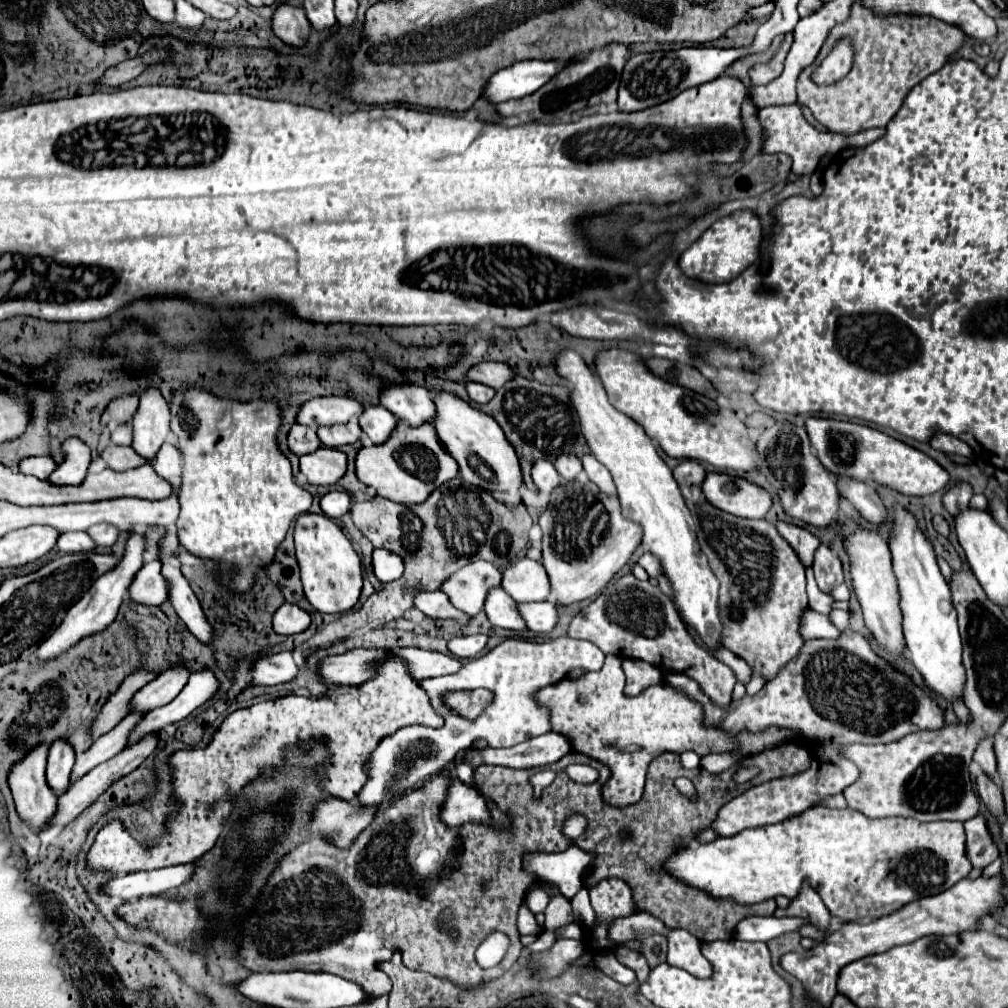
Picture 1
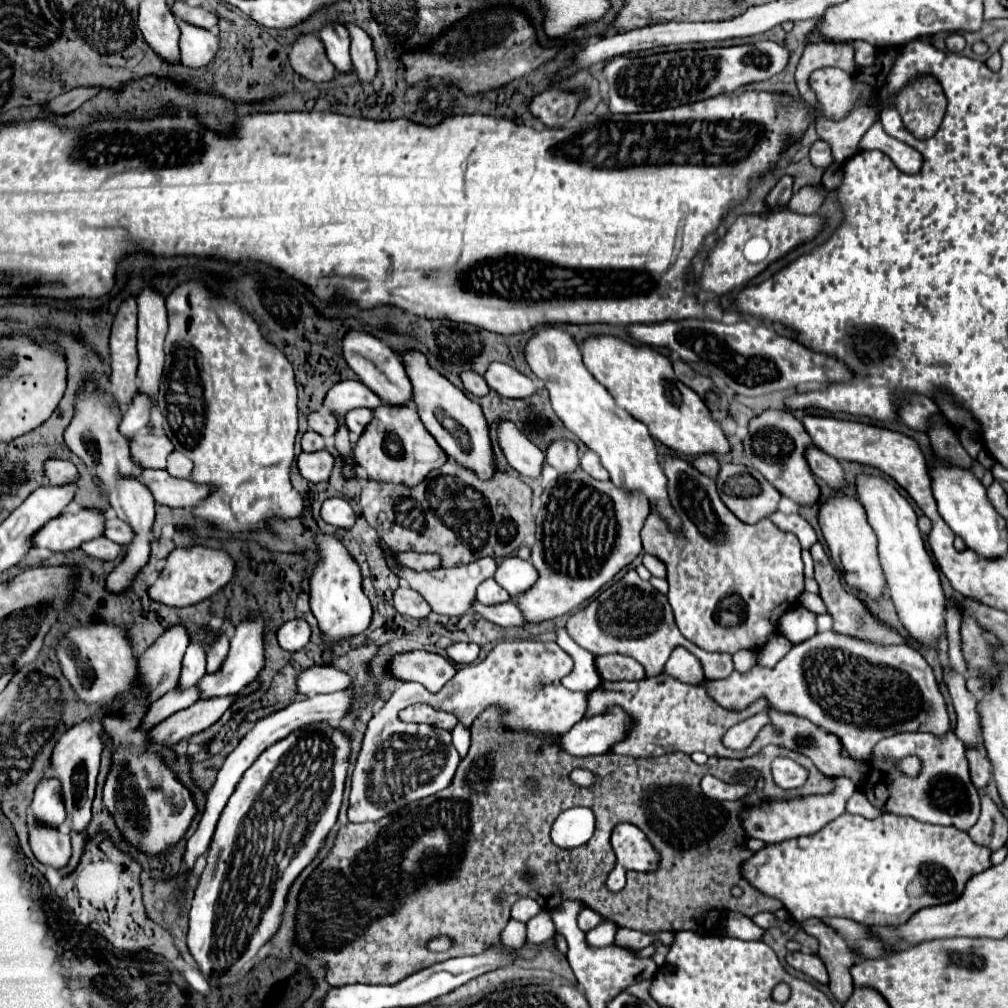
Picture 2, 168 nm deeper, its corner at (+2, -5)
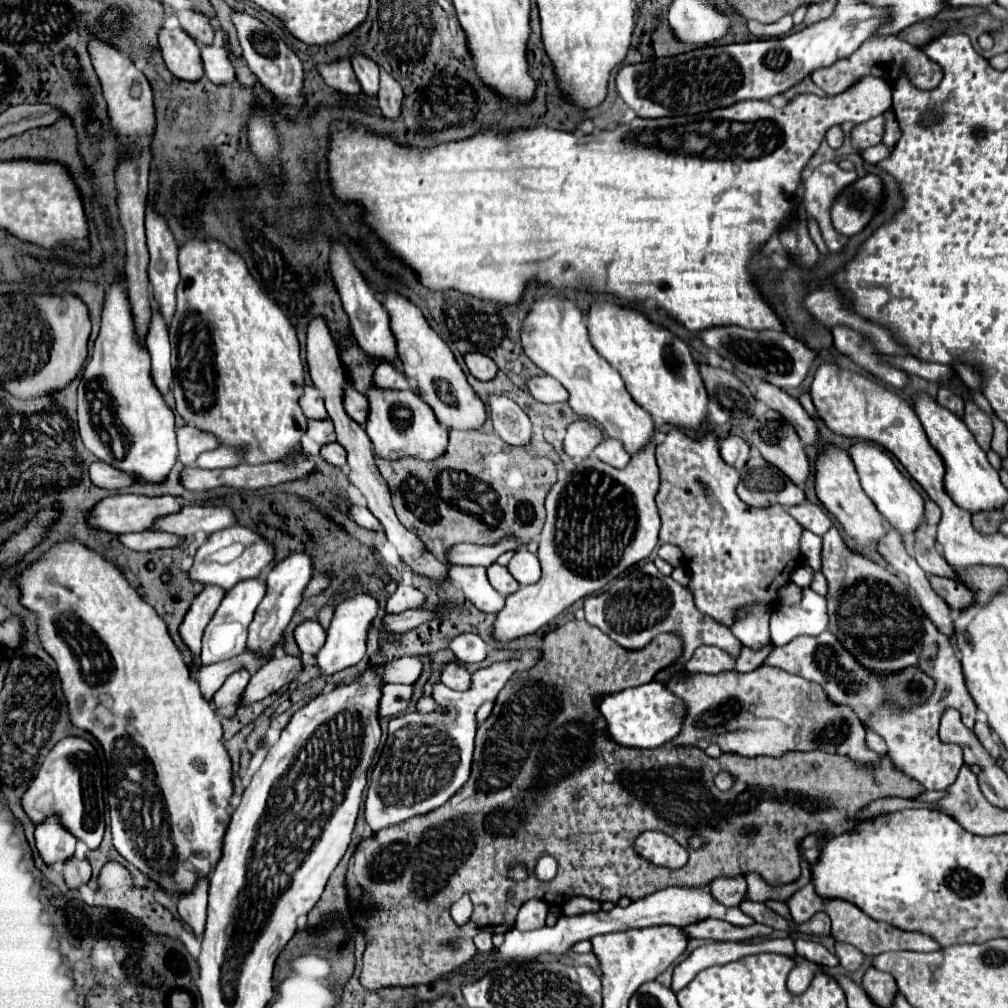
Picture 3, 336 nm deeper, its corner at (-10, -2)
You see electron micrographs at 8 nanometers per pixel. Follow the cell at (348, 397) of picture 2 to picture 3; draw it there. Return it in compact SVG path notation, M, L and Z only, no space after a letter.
M380 363L374 371L374 385L380 389L410 389L408 377L392 363Z

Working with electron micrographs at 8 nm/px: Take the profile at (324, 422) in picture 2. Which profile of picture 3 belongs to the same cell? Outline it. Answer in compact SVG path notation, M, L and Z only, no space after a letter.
M304 385L304 395L300 397L300 407L302 407L304 415L310 419L326 419L328 417L322 395L312 385Z

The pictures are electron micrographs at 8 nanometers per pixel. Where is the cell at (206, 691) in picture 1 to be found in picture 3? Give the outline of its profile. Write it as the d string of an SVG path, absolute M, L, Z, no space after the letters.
M292 553L286 559L278 561L266 575L266 585L268 591L264 595L264 599L260 601L256 615L250 623L250 635L248 635L248 647L256 653L270 653L272 647L280 641L284 627L290 623L296 607L300 605L300 595L304 591L304 587L308 585L310 577L312 577L312 569L314 569L314 561L310 557L310 553Z

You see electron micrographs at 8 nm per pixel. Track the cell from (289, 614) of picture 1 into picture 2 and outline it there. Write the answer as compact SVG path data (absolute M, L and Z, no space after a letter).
M288 620L278 628L278 644L288 650L288 652L296 652L300 648L304 648L310 640L310 626L306 620Z

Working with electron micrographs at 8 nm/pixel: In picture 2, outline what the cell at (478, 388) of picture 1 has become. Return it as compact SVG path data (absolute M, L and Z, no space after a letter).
M464 372L464 374L460 374L460 378L462 378L462 382L464 382L464 388L466 388L472 396L476 396L476 398L482 398L482 396L486 396L486 394L490 392L490 388L488 388L488 384L484 382L484 378L482 378L480 374L476 374L476 372Z

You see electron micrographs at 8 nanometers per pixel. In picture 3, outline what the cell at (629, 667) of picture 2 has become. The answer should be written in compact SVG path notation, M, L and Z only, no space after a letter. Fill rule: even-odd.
M568 621L566 625L546 633L542 637L542 659L536 667L528 669L528 671L520 671L520 675L512 675L512 679L504 685L504 689L500 691L500 695L494 701L494 709L490 713L490 717L478 727L476 733L476 749L474 749L474 763L472 763L472 775L468 779L468 783L464 783L464 787L456 793L456 797L452 797L448 801L448 805L442 805L440 809L422 815L422 817L412 817L408 819L404 825L398 827L390 827L384 829L380 833L376 833L370 839L364 839L358 845L358 851L352 855L350 865L348 865L348 873L346 873L346 885L348 885L348 901L350 901L350 911L354 917L354 923L358 927L364 927L364 931L368 933L368 947L366 947L366 957L364 957L364 967L362 967L362 975L360 975L360 983L368 989L368 991L376 991L380 987L390 987L390 985L402 985L402 987L410 987L410 985L418 985L418 983L432 983L440 977L444 977L446 973L450 973L452 969L464 965L466 961L470 961L476 953L476 947L472 943L472 937L480 931L484 931L486 927L492 927L492 933L506 933L508 929L514 927L514 919L516 913L520 909L520 905L528 899L546 899L548 903L554 905L562 905L566 903L566 899L576 897L576 895L584 895L596 901L618 901L620 897L630 897L632 901L646 897L654 891L666 889L666 887L702 887L704 883L714 881L720 875L744 875L748 871L756 871L760 873L770 885L784 885L790 881L796 881L800 877L800 863L798 863L798 845L806 835L816 835L820 837L820 843L826 841L828 835L840 835L840 833L850 833L854 831L864 819L858 817L858 813L872 801L876 799L884 799L884 797L902 797L902 799L916 799L918 795L922 795L926 789L912 777L904 775L902 771L896 771L896 767L892 767L892 761L888 759L888 755L880 755L878 763L856 763L844 755L830 755L824 751L808 751L808 753L786 753L780 759L772 759L772 757L742 757L736 753L722 753L720 759L712 759L708 757L700 747L694 745L674 745L674 747L656 747L656 749L636 749L636 747L620 747L618 743L612 743L612 739L606 737L606 723L598 711L598 701L604 695L612 695L616 691L624 691L628 687L638 687L644 683L650 683L654 679L654 675L666 667L670 667L676 661L676 655L680 655L680 639L676 639L676 635L658 635L648 647L644 647L644 651L628 651L624 647L620 647L616 641L608 639L608 635L604 635L598 627L586 623L586 621ZM814 763L818 763L818 767L814 767ZM718 771L730 771L736 777L736 785L730 791L718 791L718 787L714 785L714 777ZM746 827L754 827L756 835L754 837L744 837L742 829ZM644 829L658 829L664 831L668 835L672 835L678 843L682 843L688 849L686 839L692 833L700 833L708 845L706 849L688 849L688 863L680 869L680 871L668 871L668 867L652 867L652 863L648 863L646 859L640 859L632 847L632 843L636 841L636 835L640 835ZM542 855L552 855L558 861L558 873L552 881L544 883L538 881L534 877L534 865ZM514 859L520 859L528 865L530 877L524 883L514 883L508 879L508 867ZM508 891L514 891L514 897L508 899ZM462 893L470 895L470 901L474 905L474 913L470 917L470 923L464 927L458 927L452 917L450 917L450 905L454 901L458 901L462 897ZM456 945L456 947L454 947ZM388 963L388 967L386 967Z

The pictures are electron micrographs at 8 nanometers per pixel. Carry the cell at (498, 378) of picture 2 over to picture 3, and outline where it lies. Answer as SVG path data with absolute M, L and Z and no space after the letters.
M532 377L528 379L528 389L536 401L542 403L562 403L568 401L568 391L552 377Z

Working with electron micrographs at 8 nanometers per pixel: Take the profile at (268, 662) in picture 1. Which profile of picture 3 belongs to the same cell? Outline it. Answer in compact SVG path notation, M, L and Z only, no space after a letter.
M400 657L386 663L382 669L382 677L388 683L416 683L422 675L422 661L418 657Z

